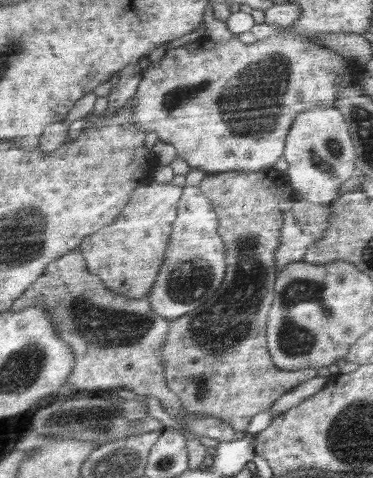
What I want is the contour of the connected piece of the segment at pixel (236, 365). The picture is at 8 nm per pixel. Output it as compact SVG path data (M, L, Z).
M226 171L212 173L198 184L218 215L218 234L224 241L226 272L219 290L198 310L172 319L172 332L162 348L168 386L181 398L186 410L200 416L216 417L246 431L250 419L274 406L274 402L303 382L318 376L317 368L288 371L276 367L267 346L267 321L275 300L276 248L283 240L284 220L288 211L300 205L297 192L285 171Z

